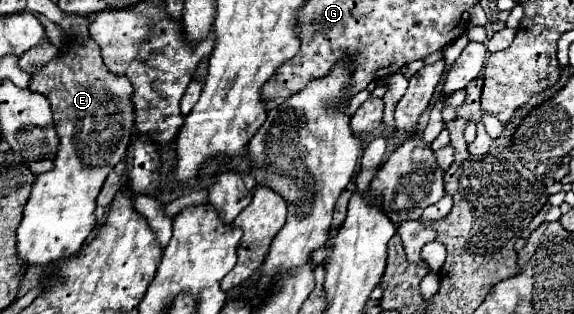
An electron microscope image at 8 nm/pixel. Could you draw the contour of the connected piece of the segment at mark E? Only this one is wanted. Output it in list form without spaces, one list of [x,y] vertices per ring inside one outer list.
[[[88,39],[84,45],[70,45],[70,51],[62,51],[56,59],[36,71],[36,75],[30,77],[28,89],[42,93],[50,101],[60,145],[54,159],[54,169],[40,173],[34,181],[32,193],[24,207],[24,219],[18,227],[18,253],[26,265],[52,265],[60,259],[76,255],[96,225],[96,197],[108,173],[124,159],[132,139],[132,83],[128,83],[128,79],[122,75],[112,75],[102,61],[100,45],[94,39]]]

